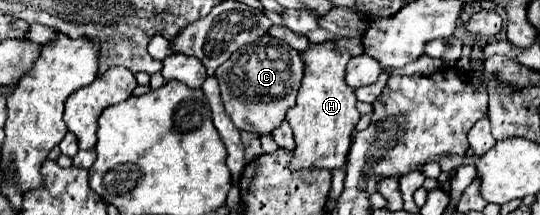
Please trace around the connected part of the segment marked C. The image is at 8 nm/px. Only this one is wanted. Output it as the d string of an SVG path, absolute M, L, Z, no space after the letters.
M266 34L254 44L248 44L248 50L242 48L234 52L222 66L218 66L216 78L220 82L224 110L236 128L266 136L282 126L286 112L294 106L304 78L304 62L300 52L290 44Z

